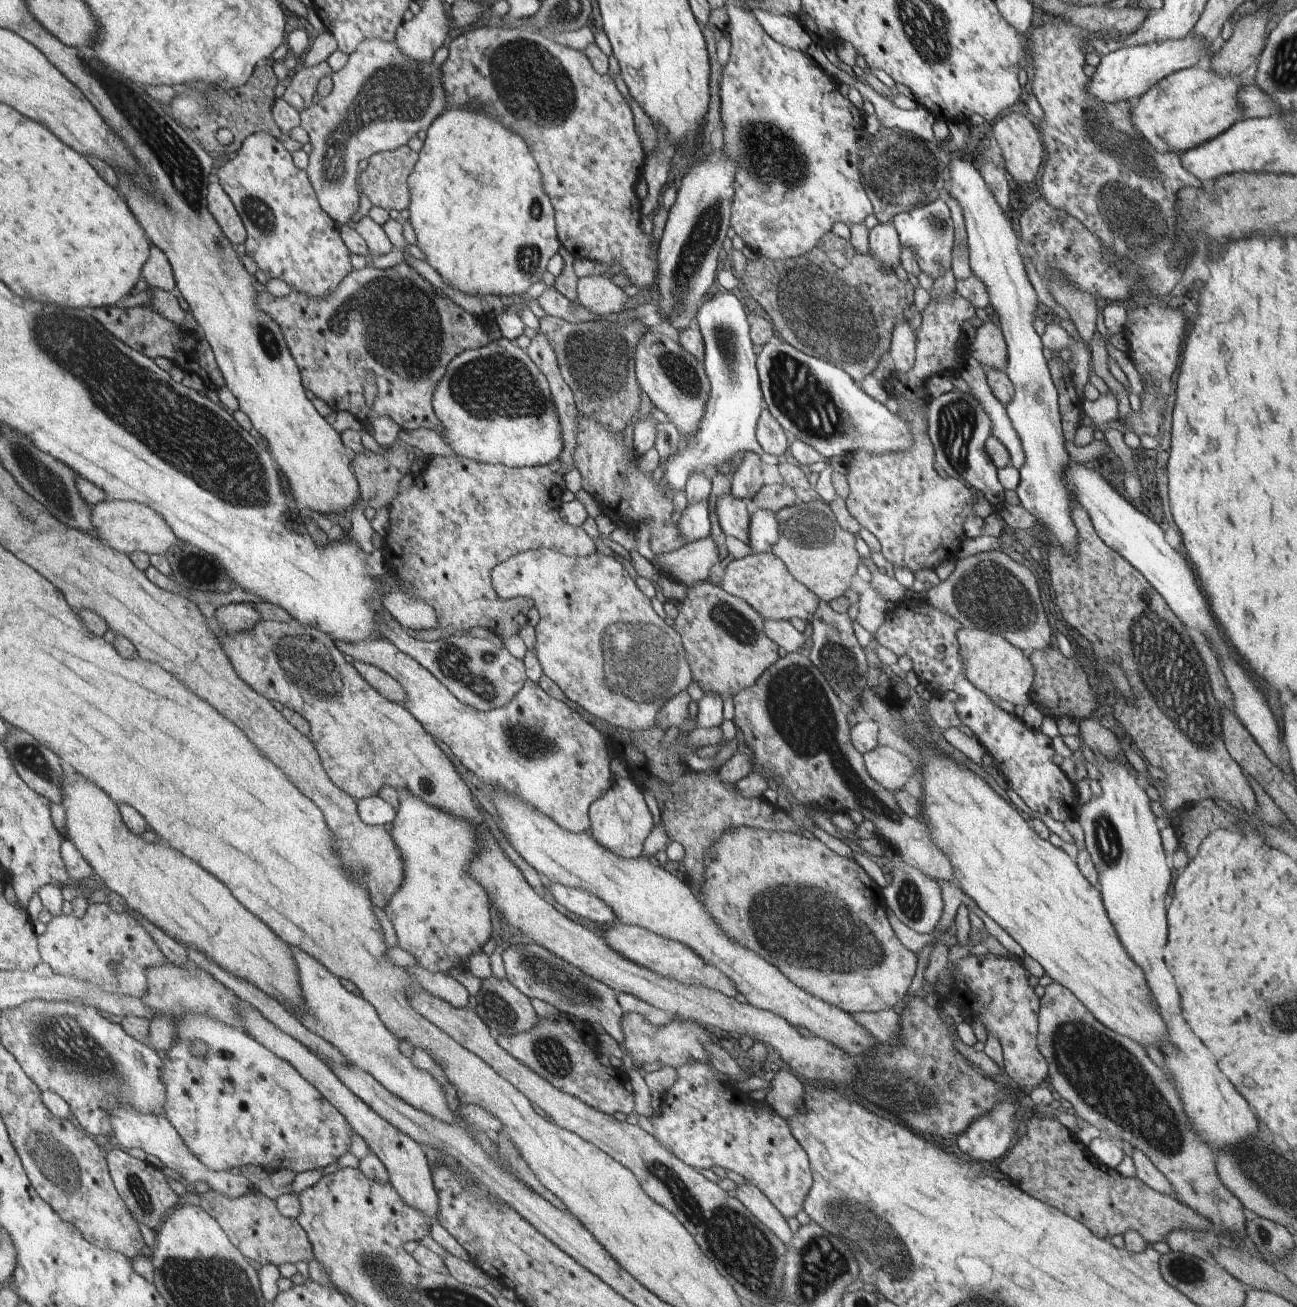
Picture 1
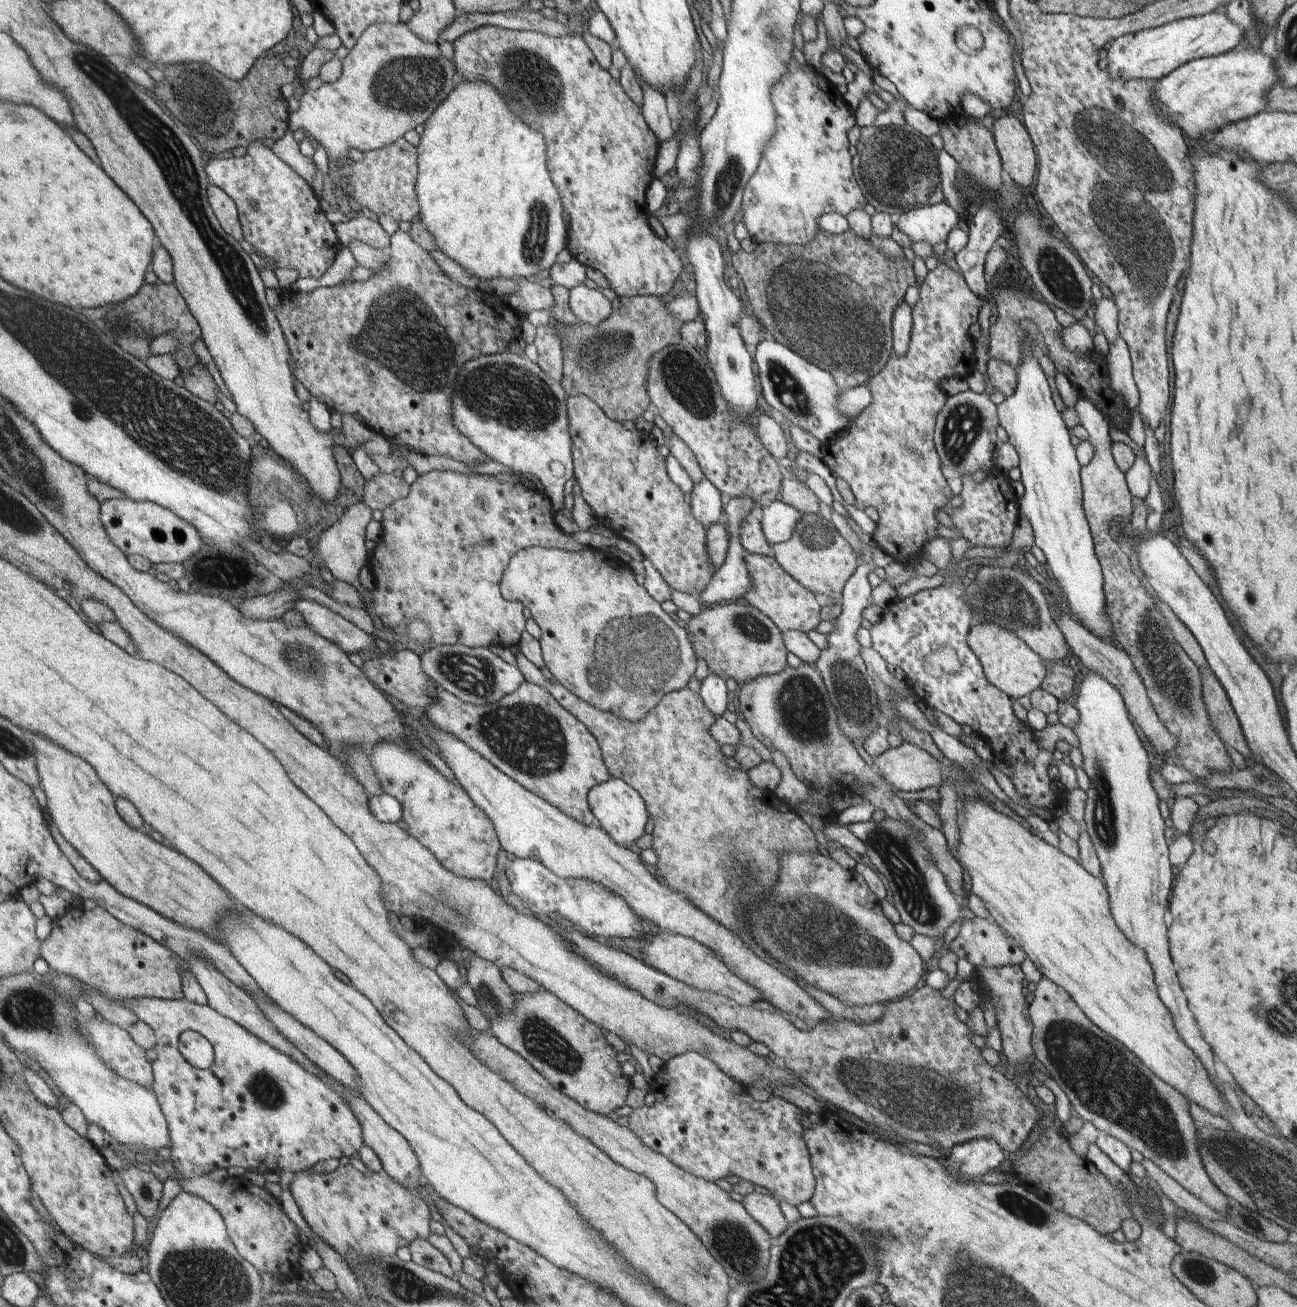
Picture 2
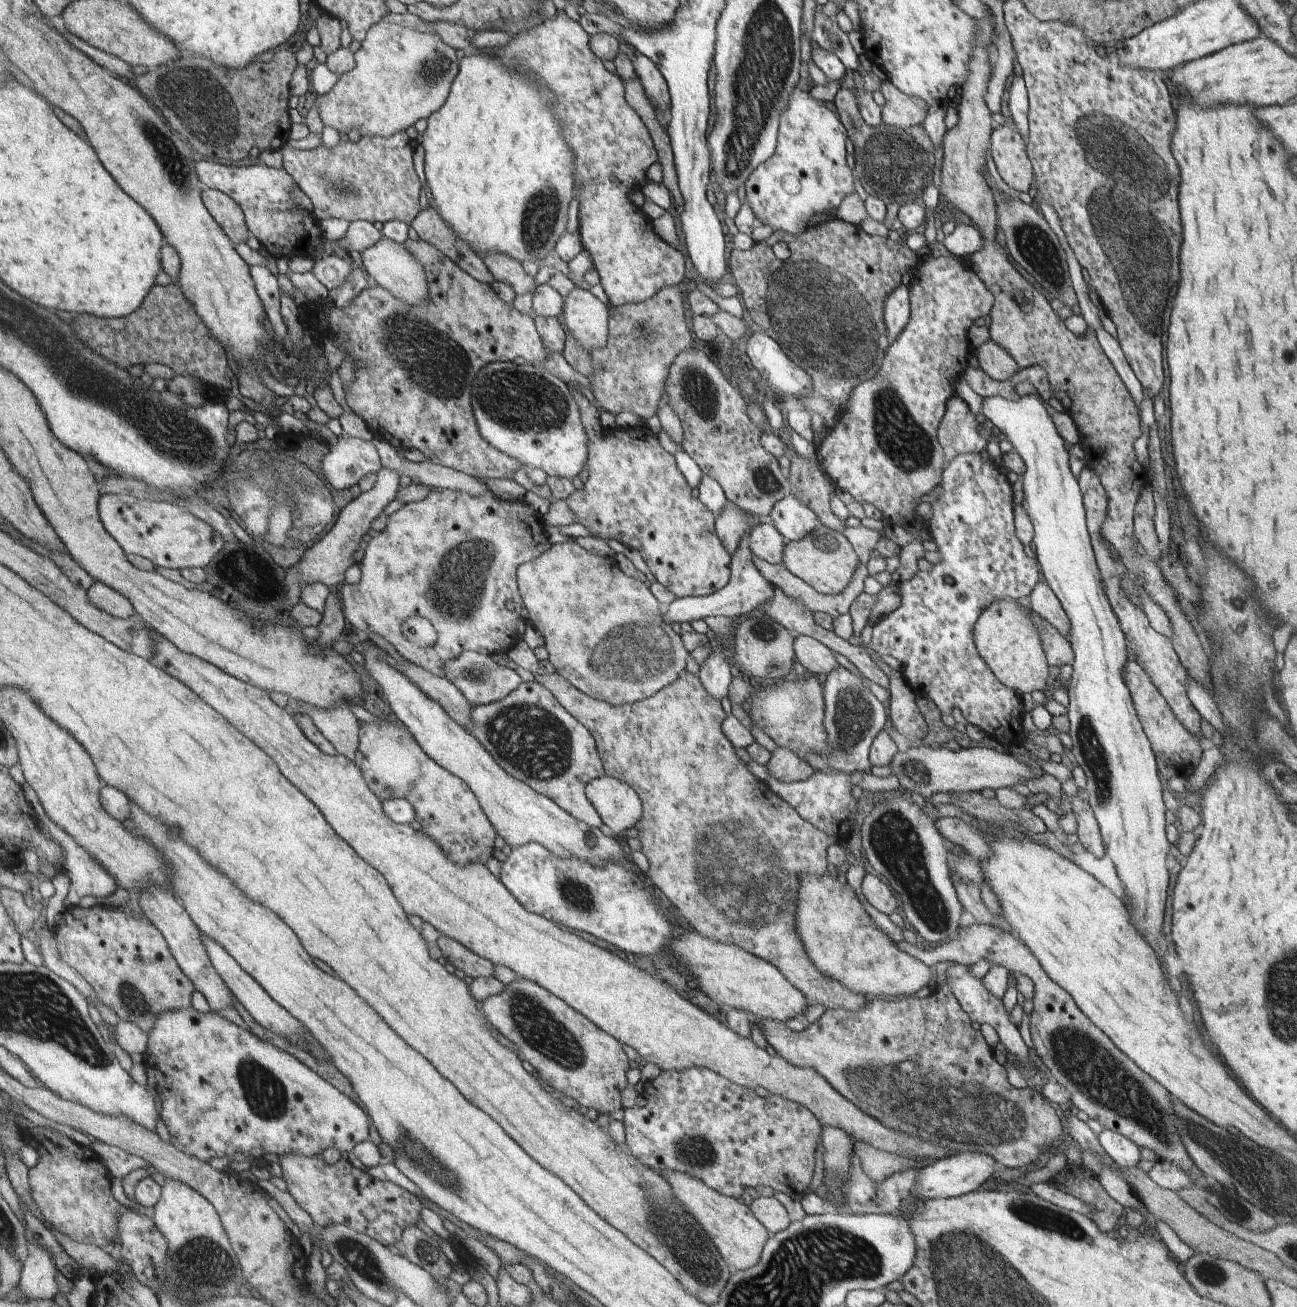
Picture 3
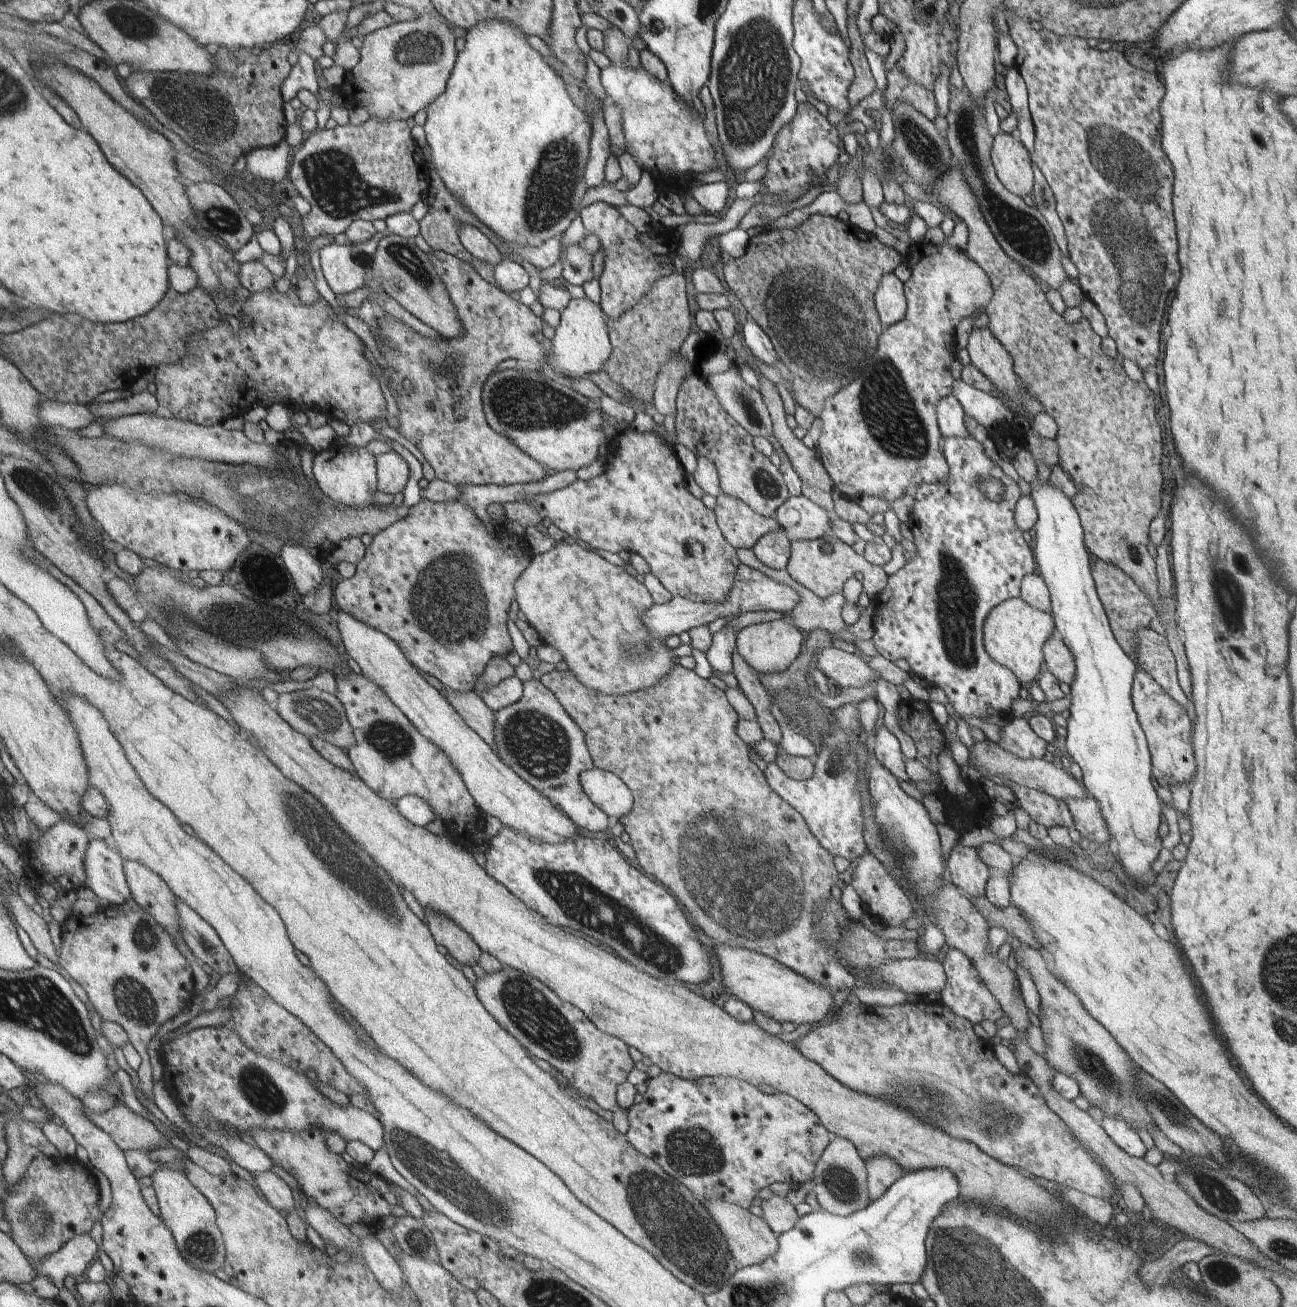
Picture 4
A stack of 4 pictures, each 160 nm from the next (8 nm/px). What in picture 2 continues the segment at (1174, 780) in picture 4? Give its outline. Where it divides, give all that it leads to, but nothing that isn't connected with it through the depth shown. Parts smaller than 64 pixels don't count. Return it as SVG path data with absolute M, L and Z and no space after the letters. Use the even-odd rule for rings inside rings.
M1061 612L1060 620L1056 621L1059 629L1064 635L1065 641L1074 652L1074 656L1080 662L1080 669L1095 671L1102 678L1105 678L1110 684L1113 684L1122 695L1125 707L1129 712L1131 721L1138 724L1148 738L1158 754L1164 755L1177 746L1176 737L1165 727L1165 724L1159 719L1157 712L1152 708L1146 687L1144 686L1141 676L1135 669L1128 653L1119 648L1111 640L1104 640L1090 632L1082 623L1072 620L1072 618Z

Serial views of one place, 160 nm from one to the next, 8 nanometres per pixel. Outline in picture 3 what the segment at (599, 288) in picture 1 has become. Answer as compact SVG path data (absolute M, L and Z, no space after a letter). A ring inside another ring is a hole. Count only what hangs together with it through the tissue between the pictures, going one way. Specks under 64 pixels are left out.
M577 285L564 301L563 316L574 339L589 352L606 347L606 334L610 328L606 304Z

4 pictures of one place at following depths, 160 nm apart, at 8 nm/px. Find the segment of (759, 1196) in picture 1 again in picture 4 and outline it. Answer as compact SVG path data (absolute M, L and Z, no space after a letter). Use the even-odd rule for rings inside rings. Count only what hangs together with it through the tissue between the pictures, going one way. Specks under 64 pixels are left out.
M774 1195L769 1200L759 1202L759 1205L762 1207L763 1220L777 1236L792 1230L799 1220L795 1206L787 1198Z

